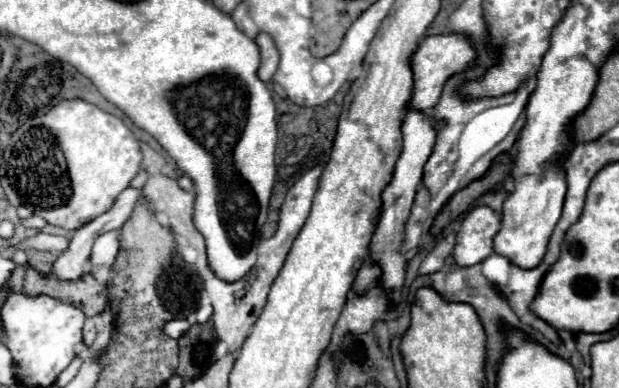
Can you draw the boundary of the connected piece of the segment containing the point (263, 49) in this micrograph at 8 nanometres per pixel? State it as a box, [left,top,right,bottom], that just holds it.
[256,33,278,83]

